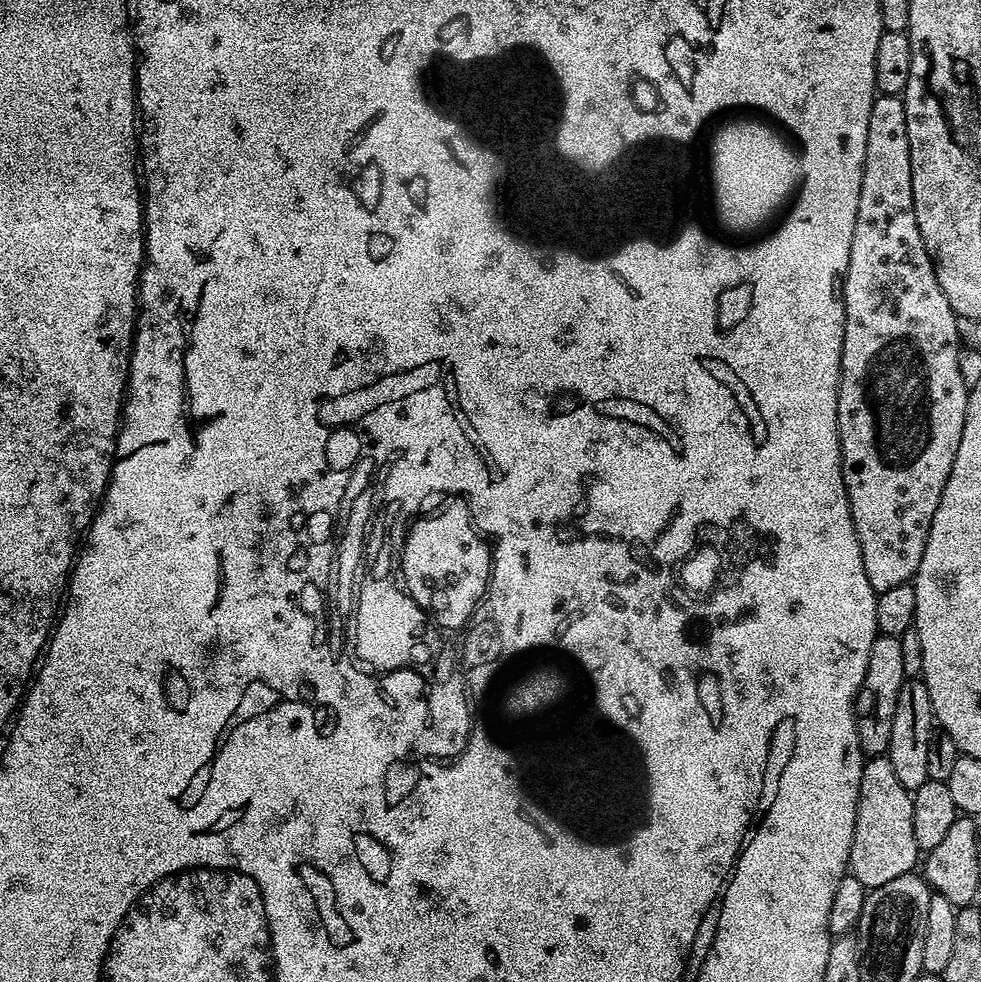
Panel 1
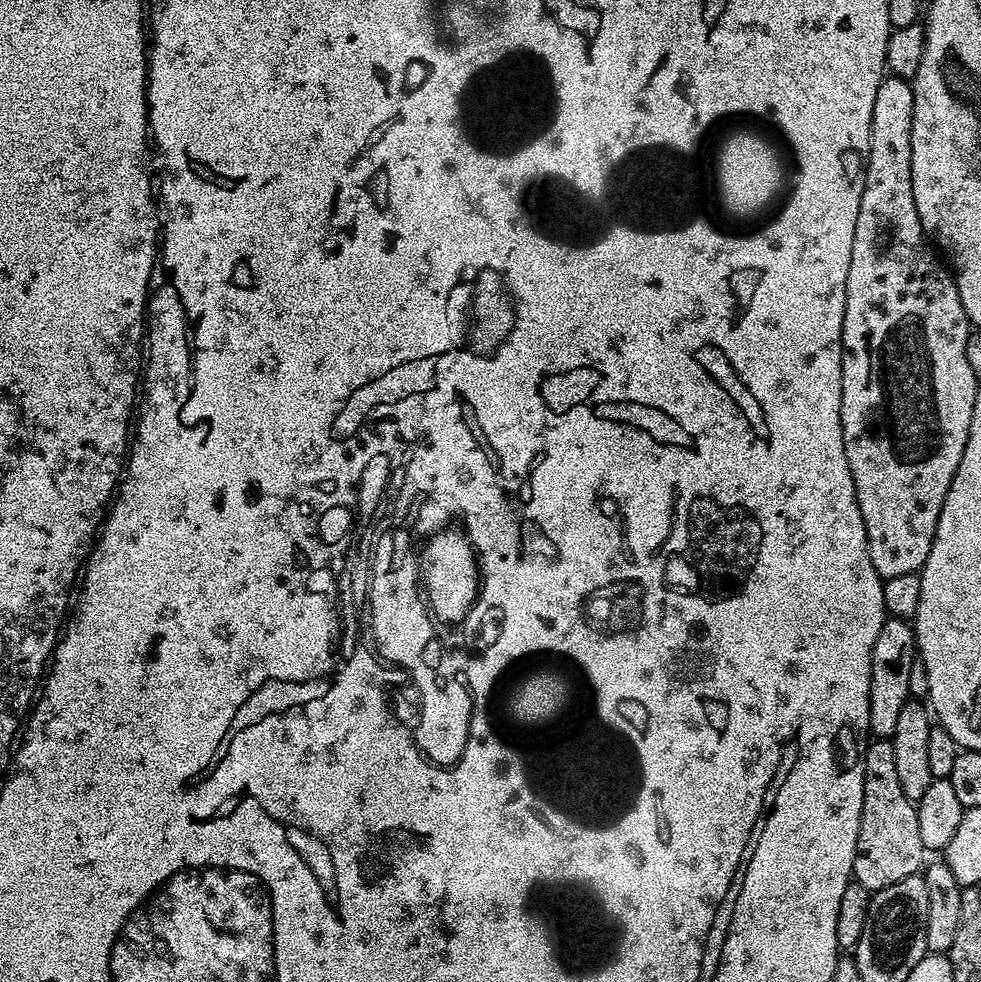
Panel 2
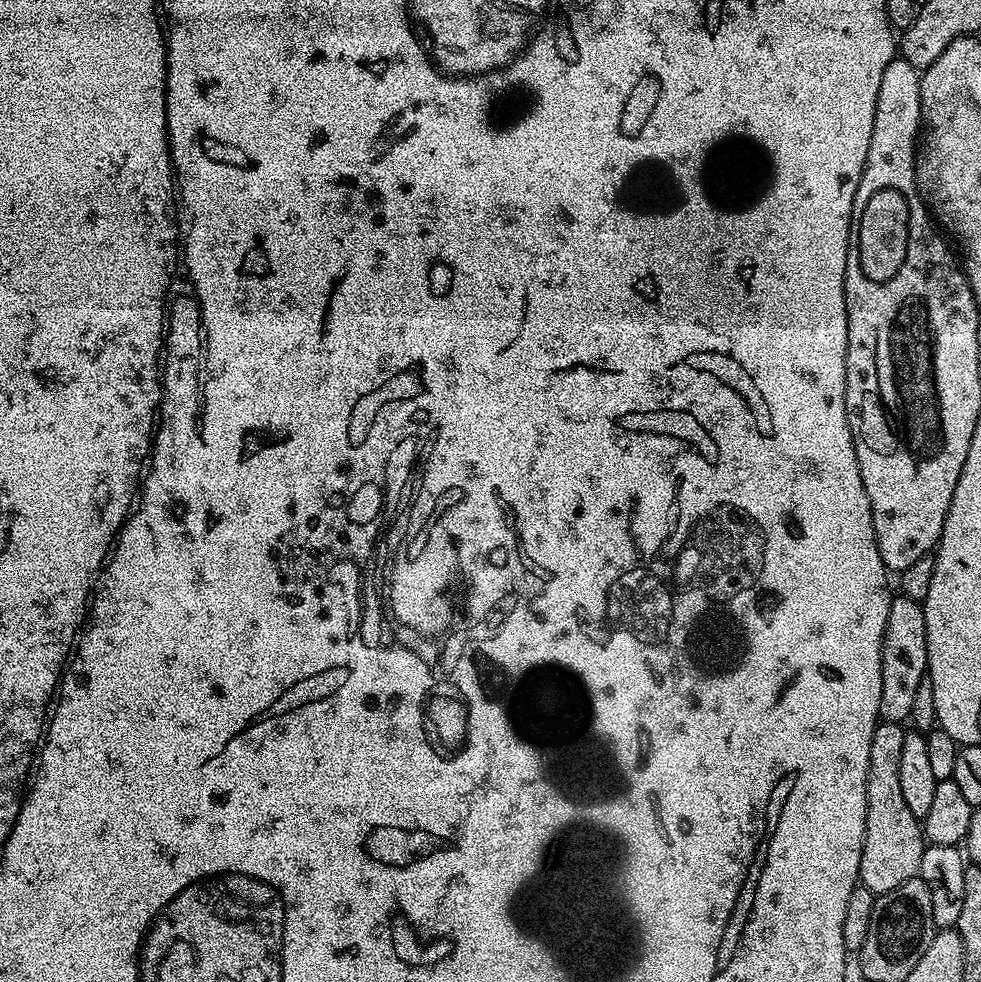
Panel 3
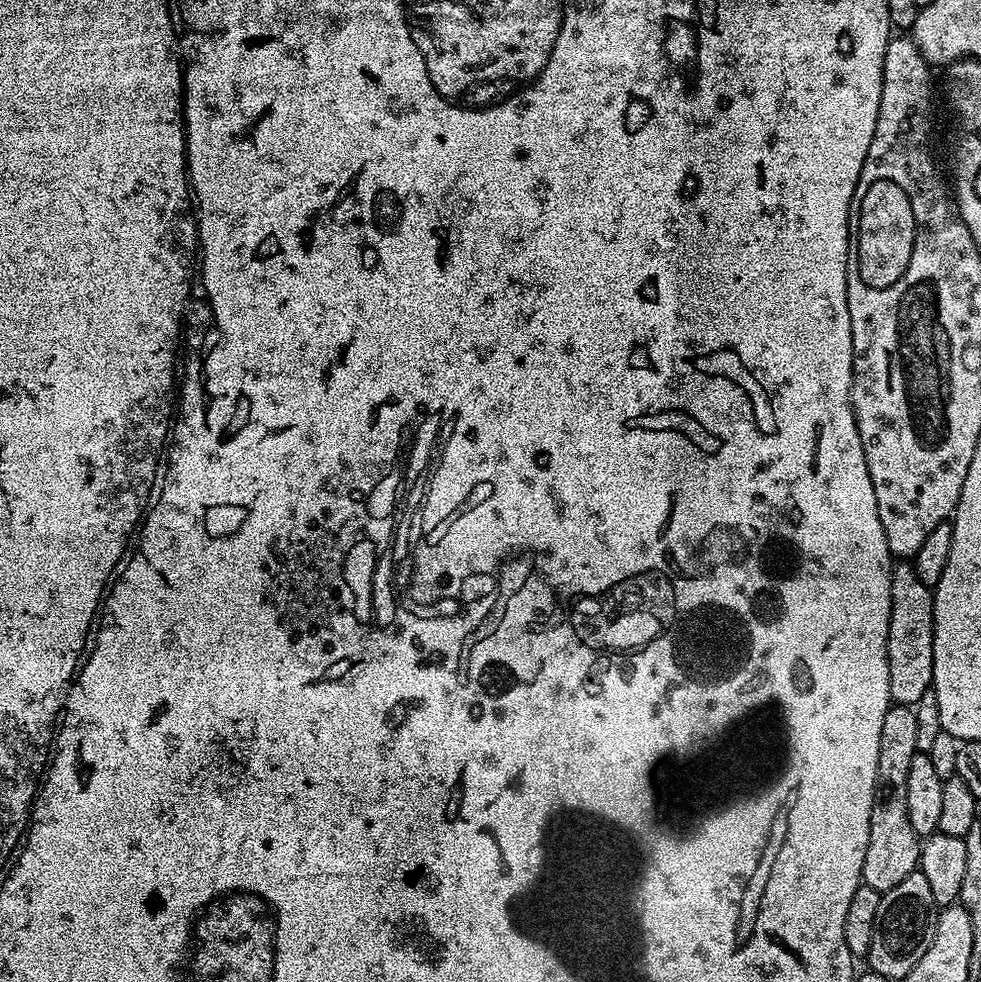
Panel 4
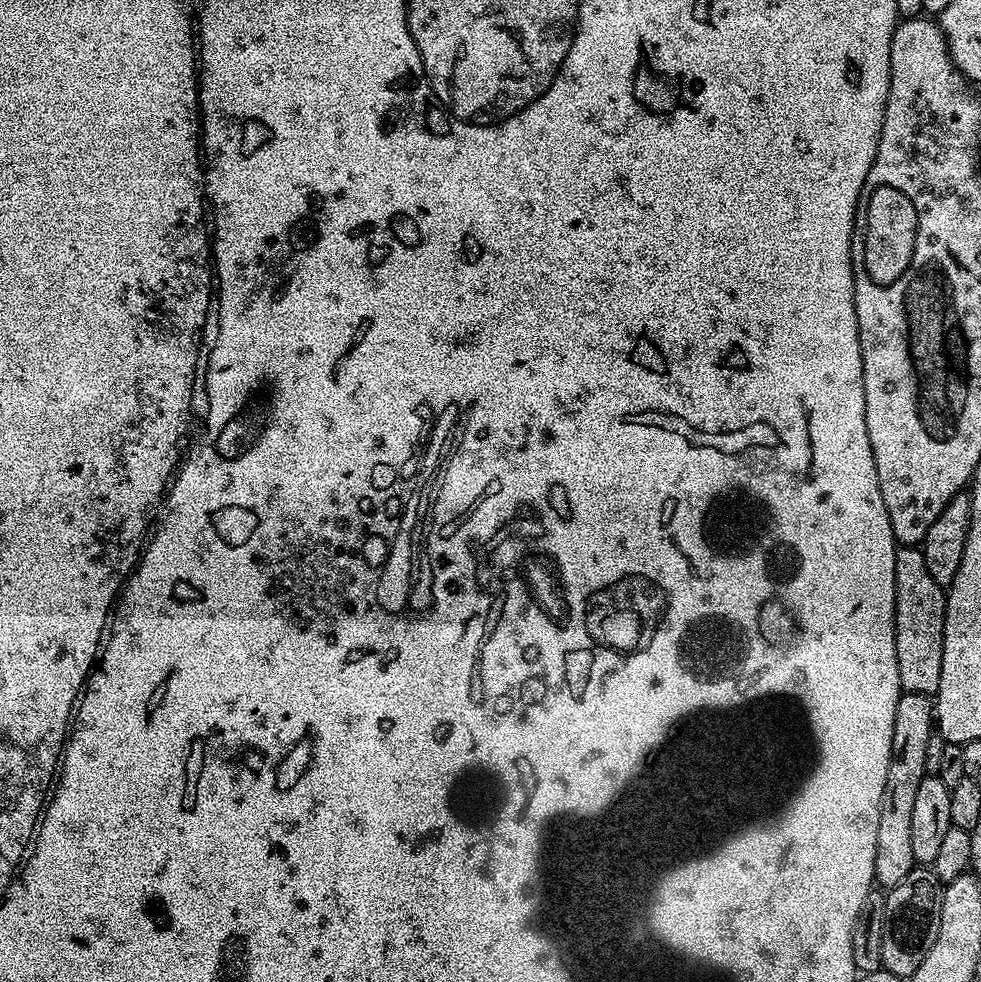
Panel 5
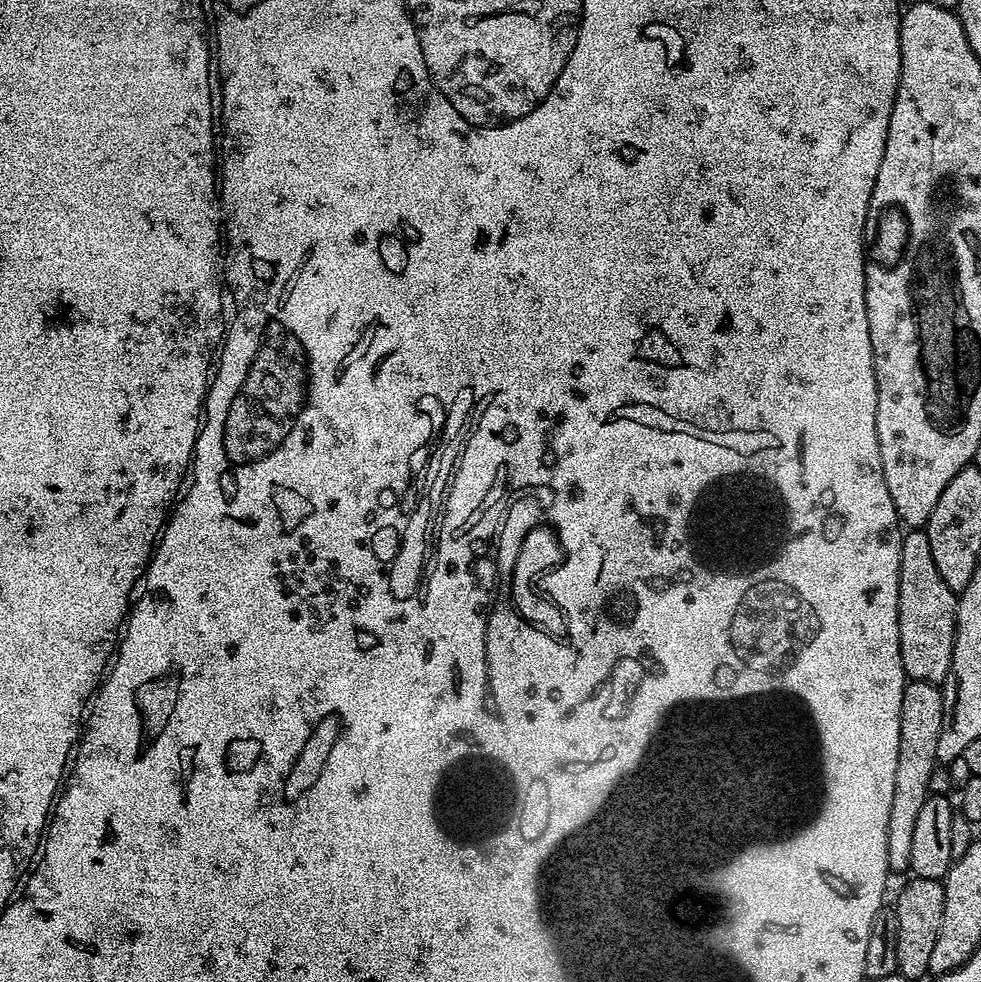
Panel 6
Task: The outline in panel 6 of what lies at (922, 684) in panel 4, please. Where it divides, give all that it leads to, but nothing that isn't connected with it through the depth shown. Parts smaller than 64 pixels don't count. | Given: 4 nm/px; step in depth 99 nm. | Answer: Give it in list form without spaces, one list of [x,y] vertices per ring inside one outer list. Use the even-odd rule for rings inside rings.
[[[905,531],[898,578],[898,634],[902,666],[908,680],[943,685],[948,679],[956,641],[957,599],[957,593],[952,592],[942,574],[938,574],[927,531]]]

